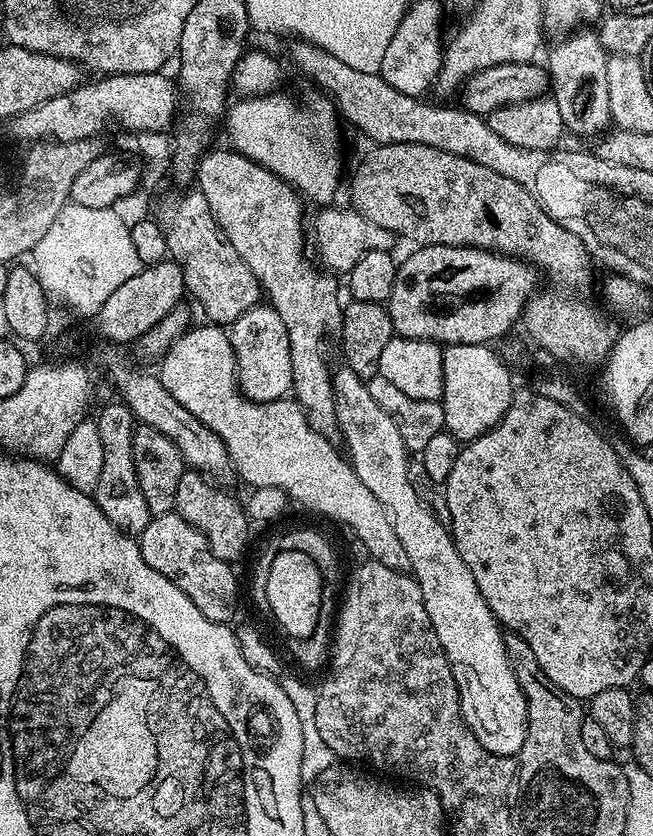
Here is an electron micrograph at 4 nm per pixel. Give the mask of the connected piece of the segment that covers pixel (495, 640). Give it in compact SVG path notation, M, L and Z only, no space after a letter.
M346 366L333 371L332 389L336 430L339 439L344 439L342 448L346 459L354 474L362 478L370 494L374 494L386 510L394 534L402 538L406 558L410 558L411 575L416 577L422 590L426 614L430 614L434 634L438 634L438 642L452 667L460 695L460 716L487 752L495 756L517 756L526 742L530 709L524 688L508 661L500 621L490 606L486 606L486 598L482 598L470 566L462 562L451 531L440 524L415 492L407 473L410 453L402 442L402 434L398 434L398 426L394 426L394 418L370 398L365 380Z

